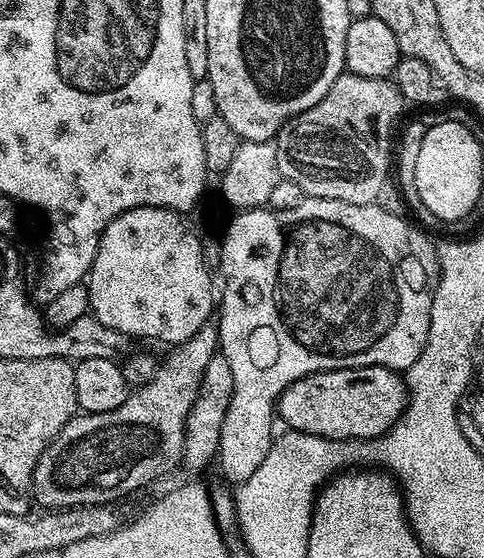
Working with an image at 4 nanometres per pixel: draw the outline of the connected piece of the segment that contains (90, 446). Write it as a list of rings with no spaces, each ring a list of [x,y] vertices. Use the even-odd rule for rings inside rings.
[[[209,320],[189,340],[178,343],[164,362],[158,363],[153,380],[144,386],[136,386],[128,393],[121,408],[113,412],[96,414],[76,413],[61,428],[59,434],[41,452],[32,474],[31,493],[36,507],[44,511],[72,510],[74,506],[105,506],[118,503],[119,494],[139,490],[158,478],[163,478],[183,459],[186,440],[186,420],[194,401],[198,398],[202,373],[210,358],[219,350],[219,327]]]

